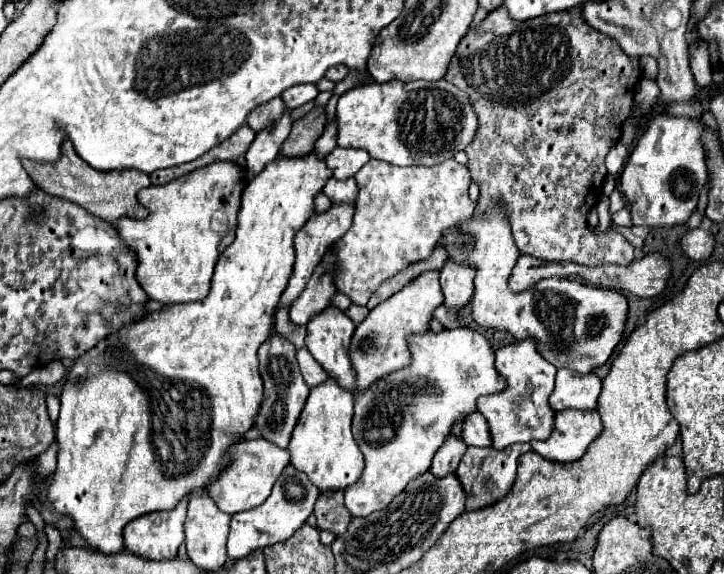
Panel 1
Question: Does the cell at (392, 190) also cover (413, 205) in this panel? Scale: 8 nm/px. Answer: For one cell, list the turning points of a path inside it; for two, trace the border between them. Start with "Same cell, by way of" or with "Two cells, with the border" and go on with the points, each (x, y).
Same cell, by way of (400, 205)

